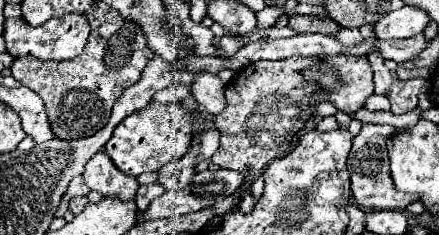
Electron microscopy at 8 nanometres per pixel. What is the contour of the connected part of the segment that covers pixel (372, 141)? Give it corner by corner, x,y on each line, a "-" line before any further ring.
363,125
361,133
353,139
353,147
347,159
347,169
351,171
351,193
355,197
355,203
363,209
405,209
409,203
419,201
419,195
401,193
393,187
385,141
395,131
397,129
391,125

